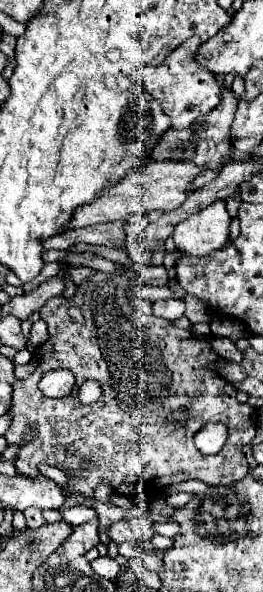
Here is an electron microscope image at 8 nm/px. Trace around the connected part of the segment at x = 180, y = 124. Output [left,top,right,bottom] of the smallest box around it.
[144,37,220,129]

